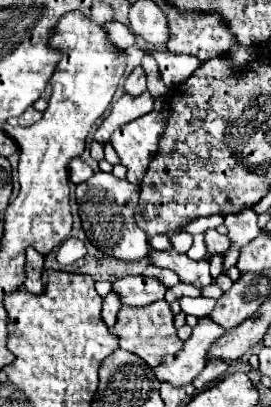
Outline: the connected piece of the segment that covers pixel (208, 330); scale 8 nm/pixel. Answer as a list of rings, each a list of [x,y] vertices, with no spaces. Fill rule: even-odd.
[[[200,318],[190,340],[184,342],[184,348],[176,356],[168,356],[162,366],[154,368],[156,376],[174,386],[190,384],[206,366],[206,354],[212,342],[216,342],[224,332],[226,330],[212,318]]]

